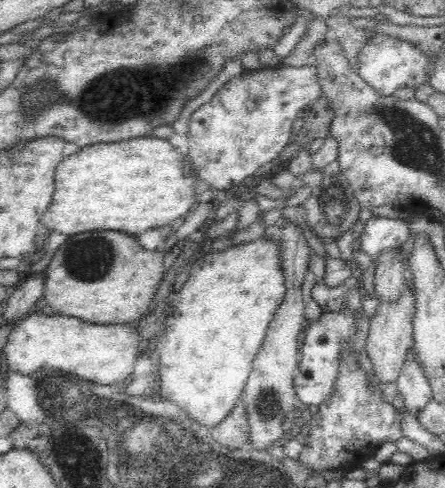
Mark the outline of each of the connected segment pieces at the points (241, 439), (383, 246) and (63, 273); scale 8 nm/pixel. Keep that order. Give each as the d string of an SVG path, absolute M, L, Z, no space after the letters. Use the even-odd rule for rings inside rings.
M236 405L220 424L211 430L211 437L230 450L248 448L249 425L246 409Z
M365 215L363 233L359 237L359 248L376 260L382 253L401 247L410 230L403 218L375 217Z
M94 230L90 232L82 232L76 235L67 235L66 240L62 245L54 250L54 254L50 260L50 264L44 270L44 299L46 303L54 310L55 315L74 316L81 320L93 323L93 324L133 324L133 321L144 317L151 306L152 300L158 289L158 284L163 277L163 253L162 250L149 251L146 250L141 244L138 244L136 236L126 234L116 230Z

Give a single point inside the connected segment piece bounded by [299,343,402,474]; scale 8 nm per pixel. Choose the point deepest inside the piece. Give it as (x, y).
(355, 421)

